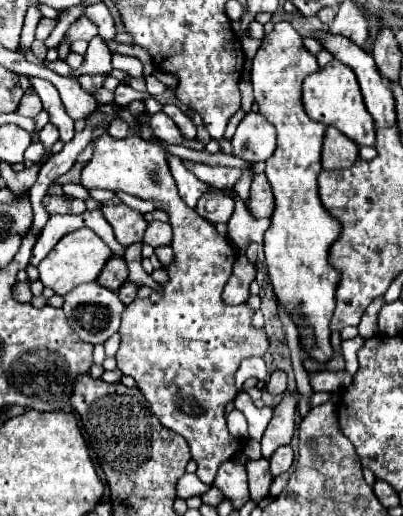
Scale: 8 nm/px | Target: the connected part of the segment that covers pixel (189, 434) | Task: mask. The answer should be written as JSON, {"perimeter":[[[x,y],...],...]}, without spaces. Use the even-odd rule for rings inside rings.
{"perimeter":[[[103,134],[95,142],[93,160],[85,166],[81,174],[81,184],[87,190],[89,188],[105,188],[113,192],[121,190],[137,198],[151,200],[157,204],[157,208],[169,214],[169,222],[171,222],[175,238],[187,238],[195,234],[195,244],[171,244],[175,252],[175,262],[173,266],[165,268],[169,272],[169,282],[163,286],[163,294],[153,292],[149,298],[135,298],[125,308],[121,330],[119,330],[123,334],[123,340],[115,358],[117,358],[117,368],[123,374],[129,374],[135,378],[137,388],[143,392],[143,396],[151,404],[151,410],[155,412],[159,422],[187,440],[191,456],[199,466],[195,474],[199,476],[201,482],[211,486],[219,466],[235,458],[245,448],[245,440],[239,436],[233,436],[225,422],[225,406],[229,400],[237,396],[233,374],[237,372],[243,358],[263,356],[269,348],[265,330],[257,330],[251,326],[253,310],[247,304],[225,306],[221,300],[223,286],[229,280],[233,262],[237,258],[235,248],[205,218],[201,218],[193,208],[183,204],[177,192],[175,180],[171,178],[165,150],[157,144],[143,142],[135,134],[127,136],[125,140],[113,140],[109,134]]]}

